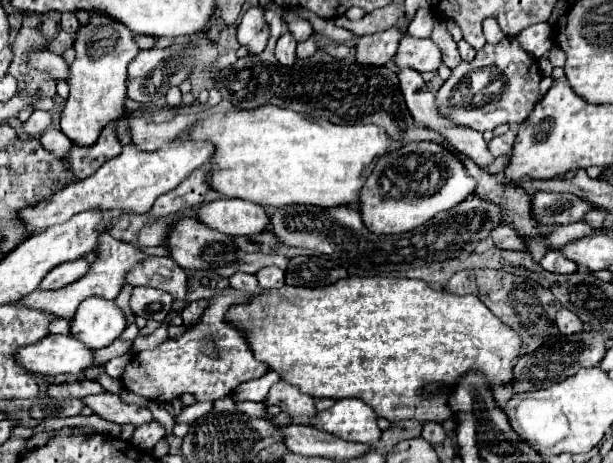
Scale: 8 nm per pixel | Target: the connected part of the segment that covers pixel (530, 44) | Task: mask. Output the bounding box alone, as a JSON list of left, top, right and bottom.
[518,22,552,58]

